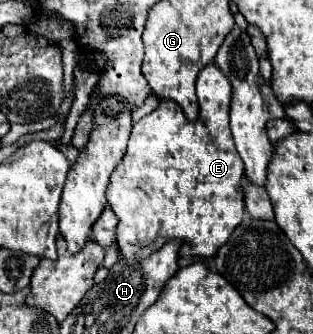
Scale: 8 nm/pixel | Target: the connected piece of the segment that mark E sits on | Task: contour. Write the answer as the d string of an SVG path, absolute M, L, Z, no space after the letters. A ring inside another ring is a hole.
M208 64L200 70L196 82L196 96L200 114L196 122L188 122L182 108L172 100L162 100L158 108L140 118L130 134L128 148L110 176L106 198L114 214L118 216L116 246L122 260L146 260L152 252L158 252L166 242L180 240L180 258L212 258L220 246L228 240L232 230L242 222L244 200L240 192L240 178L244 164L234 148L234 140L228 126L230 110L230 80L214 66Z

